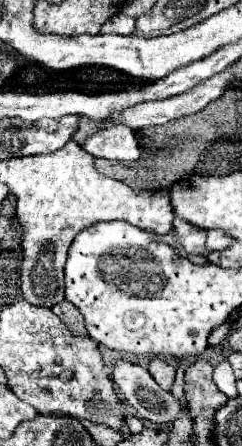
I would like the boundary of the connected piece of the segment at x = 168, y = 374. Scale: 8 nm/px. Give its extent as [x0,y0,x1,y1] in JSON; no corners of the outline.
[148,359,176,389]

